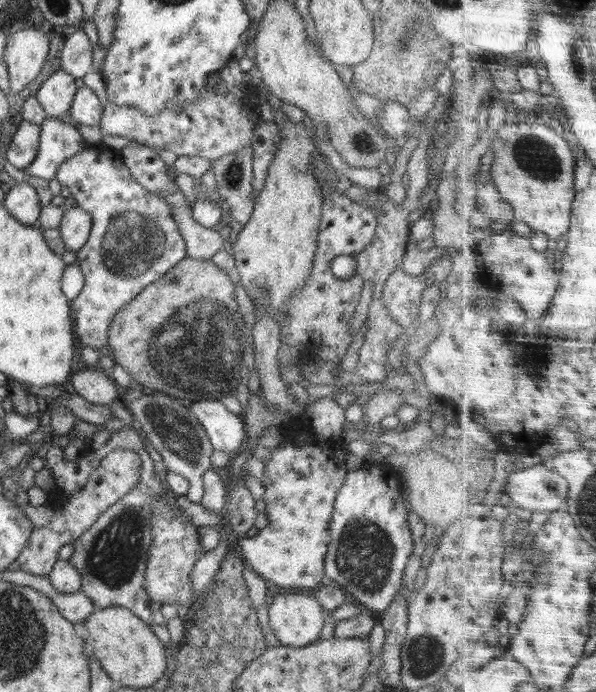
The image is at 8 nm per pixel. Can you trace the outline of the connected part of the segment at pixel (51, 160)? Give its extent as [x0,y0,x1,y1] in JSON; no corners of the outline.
[20,117,88,181]

